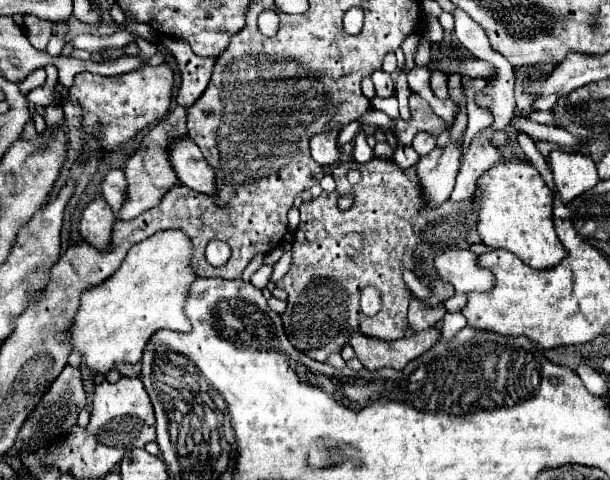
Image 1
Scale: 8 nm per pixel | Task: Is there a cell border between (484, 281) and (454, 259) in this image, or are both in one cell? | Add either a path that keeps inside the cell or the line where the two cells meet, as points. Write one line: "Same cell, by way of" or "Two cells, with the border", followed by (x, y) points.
Same cell, by way of (466, 270)

